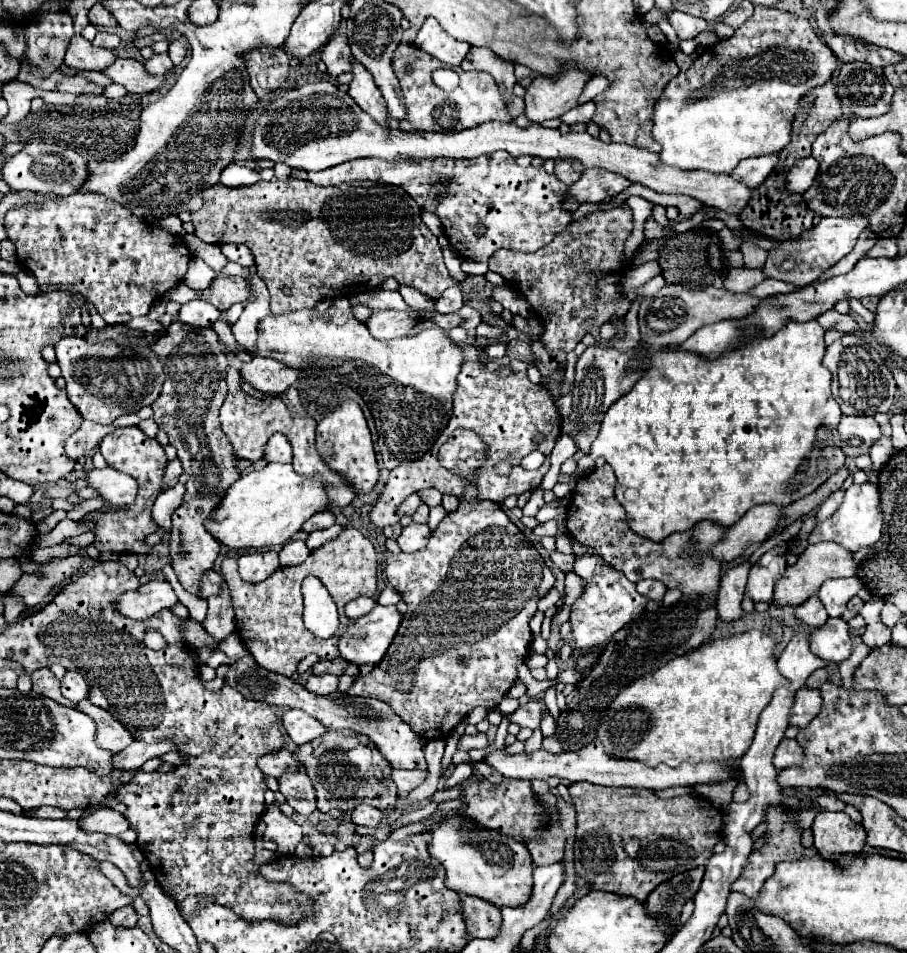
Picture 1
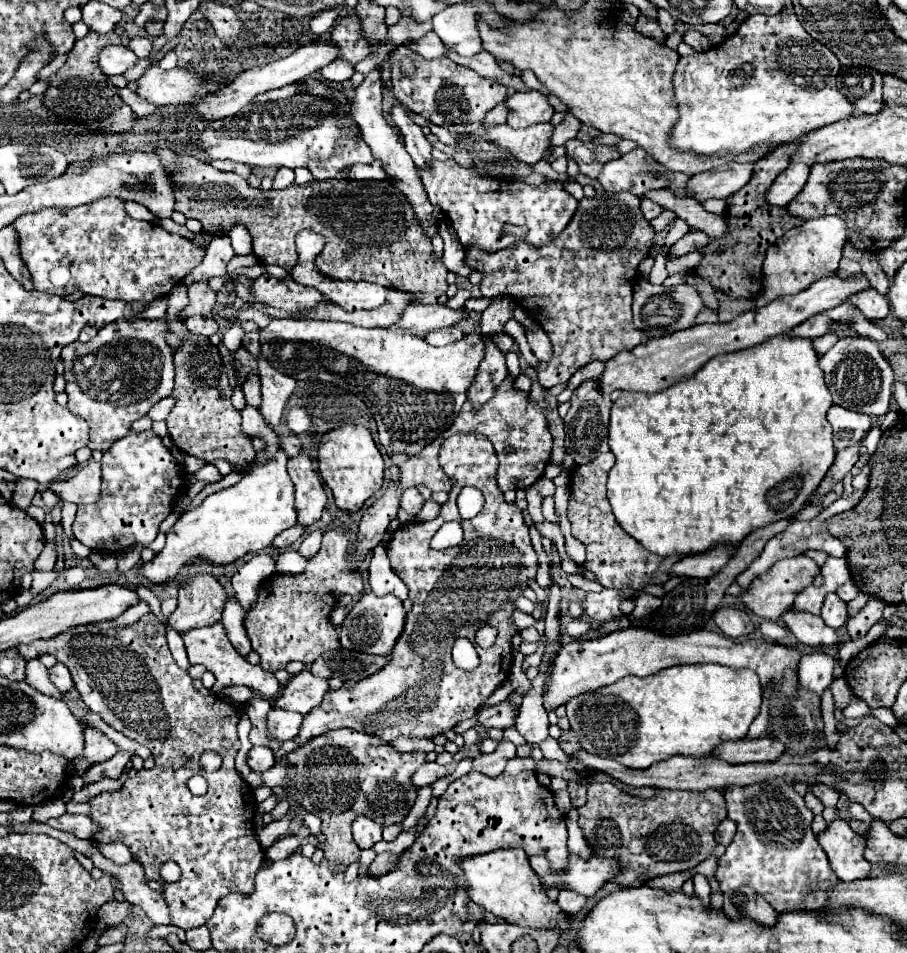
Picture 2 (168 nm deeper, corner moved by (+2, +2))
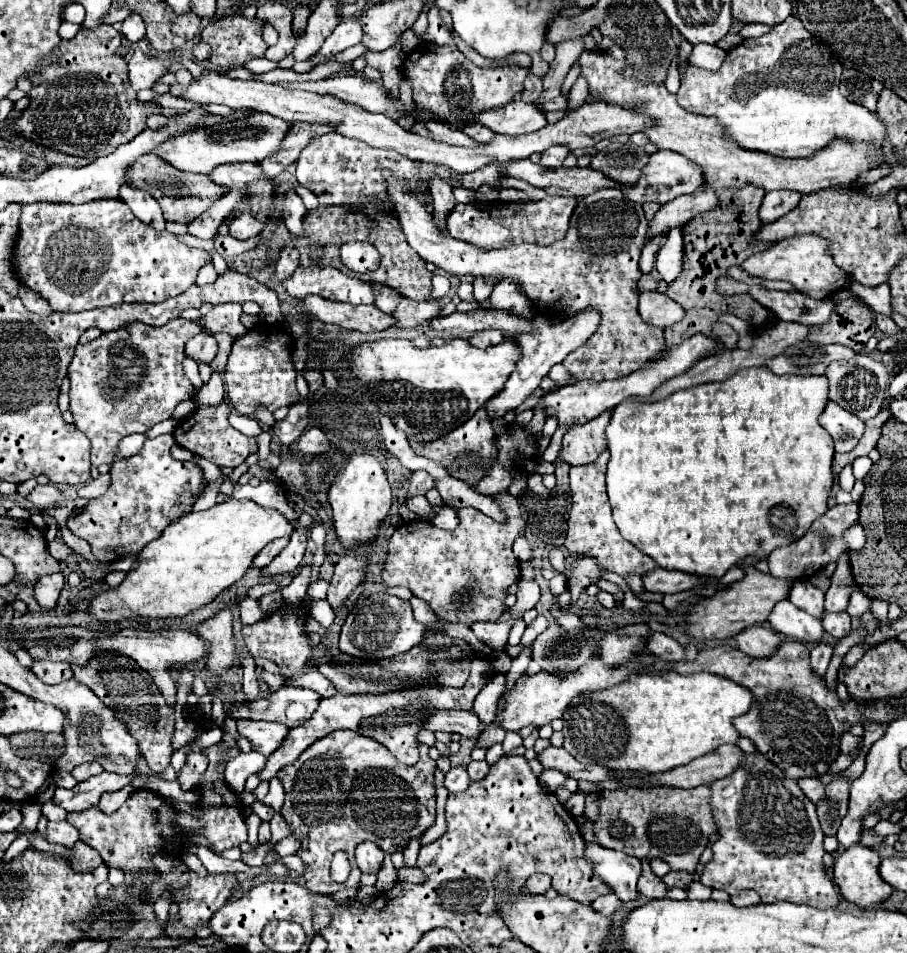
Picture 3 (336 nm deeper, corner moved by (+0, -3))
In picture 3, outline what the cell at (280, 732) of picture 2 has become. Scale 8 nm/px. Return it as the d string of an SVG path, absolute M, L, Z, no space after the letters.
M238 720L238 732L252 742L252 748L270 756L280 748L288 734L288 726L280 722L264 722L264 720Z

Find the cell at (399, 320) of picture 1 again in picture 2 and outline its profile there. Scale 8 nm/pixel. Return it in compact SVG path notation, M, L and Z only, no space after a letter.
M412 303L412 305L406 307L406 311L402 313L402 317L400 317L400 321L396 325L422 337L428 331L458 325L460 321L468 319L468 315L470 313L464 311L464 309L450 309L450 307L438 305L438 303L436 305Z

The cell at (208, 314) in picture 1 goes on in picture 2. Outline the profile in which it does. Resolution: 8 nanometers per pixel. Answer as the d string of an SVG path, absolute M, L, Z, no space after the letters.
M190 317L184 321L184 325L188 327L190 333L202 335L202 337L210 337L218 331L218 323L214 319L204 319L204 317Z

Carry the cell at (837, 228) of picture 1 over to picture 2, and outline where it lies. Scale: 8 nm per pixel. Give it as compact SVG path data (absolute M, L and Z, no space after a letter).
M818 217L802 223L796 229L790 229L766 253L762 267L764 291L755 299L755 306L762 308L776 297L800 293L802 289L808 289L814 281L834 275L842 259L844 243L846 243L846 225L840 217Z

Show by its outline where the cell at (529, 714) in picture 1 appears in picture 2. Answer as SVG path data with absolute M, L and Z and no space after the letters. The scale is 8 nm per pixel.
M504 701L504 703L492 705L492 707L480 707L476 713L476 719L478 719L478 725L484 729L490 729L490 727L506 729L506 727L514 725L516 711L512 709L510 701Z

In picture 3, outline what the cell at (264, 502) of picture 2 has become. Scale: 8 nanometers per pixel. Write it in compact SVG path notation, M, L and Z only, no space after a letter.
M232 498L204 512L188 512L138 554L136 564L118 588L94 598L90 612L96 622L118 622L130 616L184 616L240 580L268 542L290 536L292 530L294 526L282 512L252 500Z

